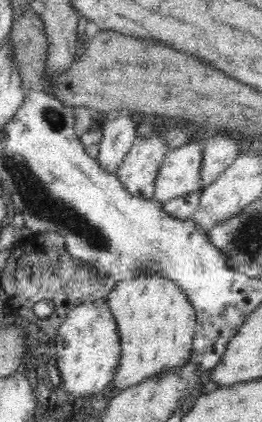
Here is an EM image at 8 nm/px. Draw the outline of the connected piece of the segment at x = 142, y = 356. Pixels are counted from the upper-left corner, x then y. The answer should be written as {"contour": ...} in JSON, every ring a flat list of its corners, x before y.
{"contour":[[147,269,137,277,123,279,106,297,119,322,123,342,121,363,114,378,116,387,121,390,186,360,191,351,197,321,195,307,183,286,159,273,158,269]]}

